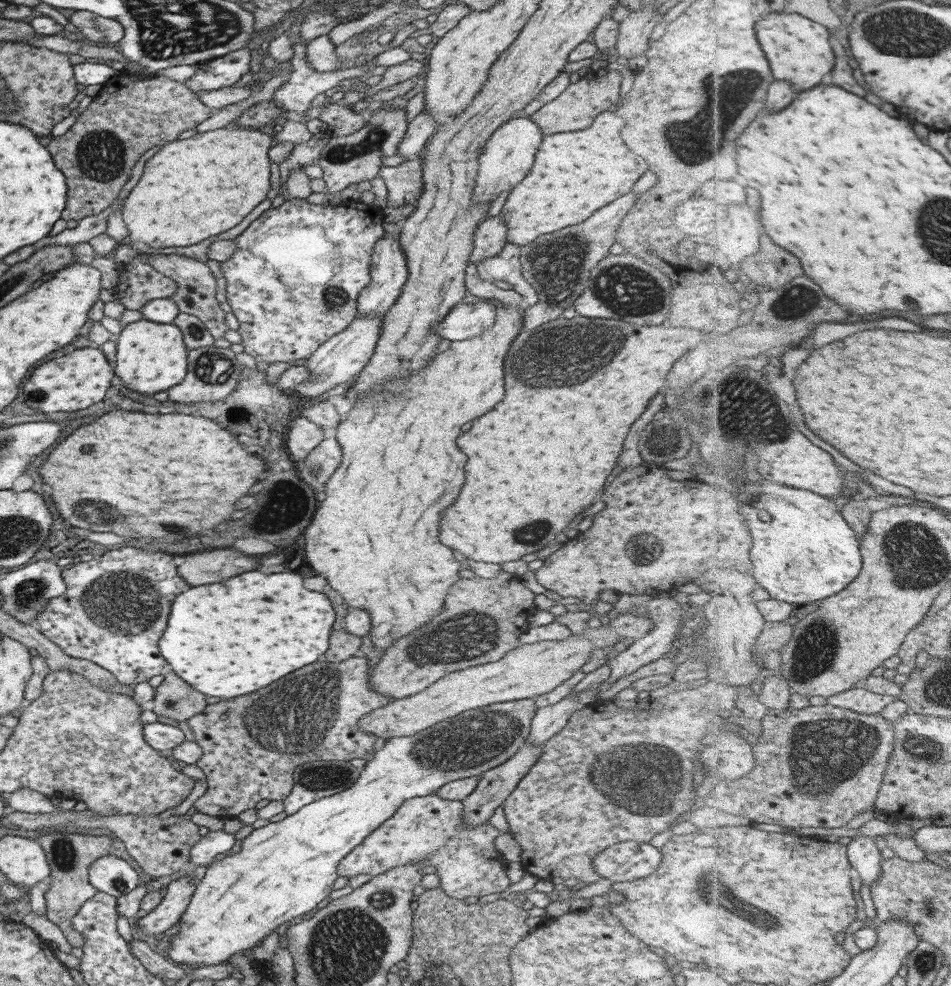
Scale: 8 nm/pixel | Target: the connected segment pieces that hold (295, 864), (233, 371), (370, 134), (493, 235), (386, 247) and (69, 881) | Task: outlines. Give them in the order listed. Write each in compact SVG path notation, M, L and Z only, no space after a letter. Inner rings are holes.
M534 698L511 700L465 711L453 718L441 720L425 731L416 732L409 738L390 738L362 766L357 780L351 786L304 804L295 814L279 822L254 829L249 836L238 842L233 854L207 866L179 918L179 930L169 943L167 960L181 965L195 964L198 968L219 966L227 962L235 952L249 952L279 924L313 912L317 904L325 900L332 891L333 881L338 877L336 868L339 861L387 818L391 818L404 800L427 796L443 784L478 776L506 762L525 744L536 710Z
M200 346L199 348L188 349L186 351L186 373L183 380L175 386L167 389L167 405L172 406L175 403L190 402L213 402L225 398L236 385L238 378L242 374L244 367L237 363L235 353L227 348L217 348L211 346ZM201 356L201 368L205 370L199 380L197 376L197 360Z
M381 108L366 116L366 124L356 131L337 136L330 133L329 140L321 148L316 164L322 170L327 193L336 194L348 184L371 180L381 167L381 159L396 154L398 144L406 131L405 108Z
M495 216L482 221L473 233L472 251L469 255L469 264L479 264L487 257L494 257L506 243L505 224L501 218Z
M384 233L373 245L369 275L370 281L364 289L359 291L356 298L357 315L383 316L399 296L408 275L405 255L399 241L391 238L389 234Z
M51 828L38 833L39 837L36 841L43 849L50 870L48 878L51 878L49 888L44 892L46 906L44 916L63 933L71 947L80 947L83 944L83 937L70 927L70 918L76 913L80 904L98 891L89 884L87 869L96 858L112 854L111 838L89 834L68 834L64 829Z

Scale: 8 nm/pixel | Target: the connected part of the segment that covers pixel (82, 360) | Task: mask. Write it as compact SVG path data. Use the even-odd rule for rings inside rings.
M83 347L37 366L23 384L23 394L29 398L29 404L41 412L75 412L99 402L105 396L111 378L113 370L101 350Z

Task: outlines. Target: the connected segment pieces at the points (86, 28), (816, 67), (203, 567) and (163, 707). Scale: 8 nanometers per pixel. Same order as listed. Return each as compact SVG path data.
M73 12L69 22L87 39L96 42L117 42L123 36L122 26L115 20L91 16L91 12Z
M771 12L759 20L759 42L771 60L776 80L795 82L797 90L807 90L821 84L823 76L835 66L835 54L831 48L829 30L801 14L779 14Z
M211 550L211 552L201 552L193 556L185 556L185 560L176 566L177 576L182 578L189 586L199 586L199 584L211 584L219 580L237 576L239 572L255 570L259 568L257 560L245 554L239 554L235 550Z
M171 670L163 672L163 681L154 689L149 709L157 716L181 722L202 712L207 703L205 696L187 686Z

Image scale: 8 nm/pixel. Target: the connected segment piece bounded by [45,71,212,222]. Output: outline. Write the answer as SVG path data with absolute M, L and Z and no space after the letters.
M117 72L68 130L61 136L51 137L45 146L67 184L61 218L78 222L87 216L98 215L119 198L118 192L143 152L175 140L181 132L193 129L209 118L211 113L209 107L201 104L195 93L179 81Z

